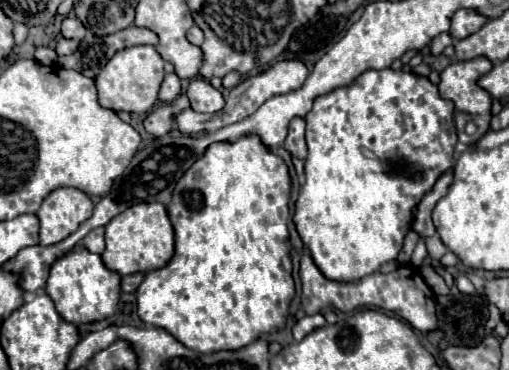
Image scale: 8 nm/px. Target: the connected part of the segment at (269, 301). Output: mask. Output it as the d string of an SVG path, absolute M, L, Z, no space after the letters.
M245 136L233 144L211 144L183 174L167 206L175 228L175 254L167 266L147 272L137 288L137 314L141 322L167 330L183 346L201 354L239 350L261 334L285 328L285 316L295 296L287 232L289 192L291 178L287 166L271 150L263 148L257 136Z

